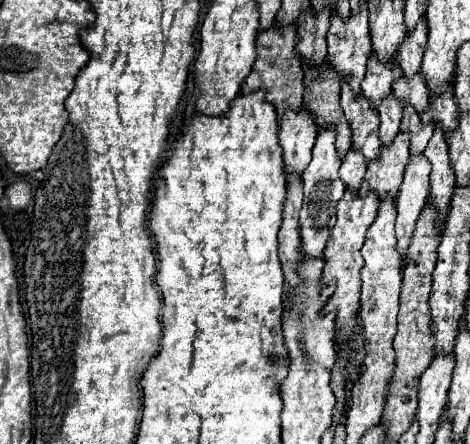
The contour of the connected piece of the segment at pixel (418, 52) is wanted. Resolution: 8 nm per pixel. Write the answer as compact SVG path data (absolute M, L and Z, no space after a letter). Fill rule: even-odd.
M421 19L415 31L401 43L401 51L397 51L397 57L393 59L397 67L401 67L403 77L411 79L419 71L425 43L427 43L427 25L425 25L425 19Z

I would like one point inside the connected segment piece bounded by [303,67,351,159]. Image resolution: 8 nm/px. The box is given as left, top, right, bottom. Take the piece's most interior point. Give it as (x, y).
(322, 88)

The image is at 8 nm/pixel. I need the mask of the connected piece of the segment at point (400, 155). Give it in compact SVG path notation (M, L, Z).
M399 133L389 147L381 147L377 161L369 163L359 195L377 193L379 199L397 199L403 171L409 163L409 133Z

